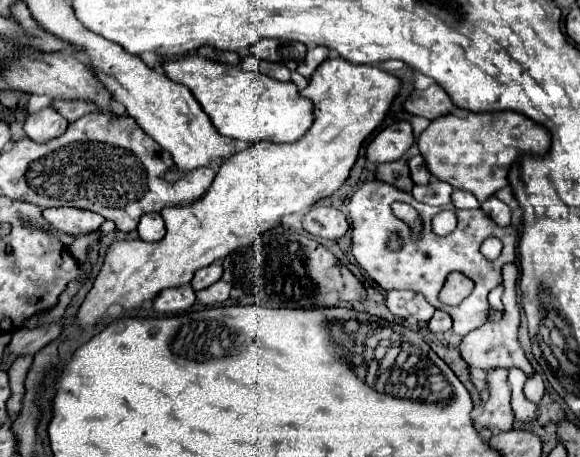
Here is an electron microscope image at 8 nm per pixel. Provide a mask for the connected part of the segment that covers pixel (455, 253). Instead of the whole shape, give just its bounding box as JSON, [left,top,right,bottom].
[348,180,518,336]

